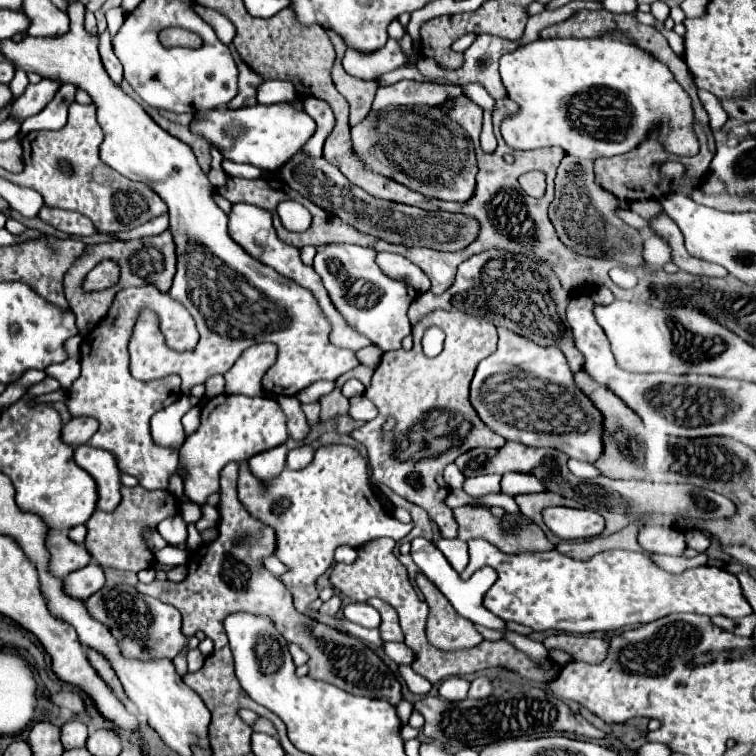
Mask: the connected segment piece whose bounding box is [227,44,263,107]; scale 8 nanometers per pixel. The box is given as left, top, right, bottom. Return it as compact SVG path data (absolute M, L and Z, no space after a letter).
M230 44L228 47L233 58L237 61L237 67L239 67L239 95L231 103L227 103L227 107L253 105L253 95L257 94L258 87L263 83L260 81L263 81L263 79L259 73L251 71L247 67L247 63L243 63L243 59L239 59L239 54L233 44Z

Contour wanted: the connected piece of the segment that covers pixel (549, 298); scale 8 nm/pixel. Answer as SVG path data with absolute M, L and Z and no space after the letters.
M491 249L467 259L467 263L463 263L461 269L457 271L455 285L447 289L447 293L443 295L433 295L431 291L421 293L413 301L409 315L411 323L415 323L425 313L435 309L447 311L455 309L481 315L487 321L493 321L493 325L505 325L515 333L533 339L537 345L543 347L557 345L565 353L571 371L577 373L583 367L583 355L575 349L571 327L565 319L565 309L571 299L573 299L571 291L563 289L559 277L555 275L555 271L551 271L549 263L533 261L527 255L513 255L507 251Z

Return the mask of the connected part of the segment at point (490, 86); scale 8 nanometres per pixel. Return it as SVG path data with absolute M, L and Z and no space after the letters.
M479 35L475 43L465 51L465 63L457 71L443 71L433 59L421 57L421 73L427 77L447 77L458 85L481 81L493 99L505 97L505 87L499 77L499 57L517 49L519 41L505 41L495 35Z

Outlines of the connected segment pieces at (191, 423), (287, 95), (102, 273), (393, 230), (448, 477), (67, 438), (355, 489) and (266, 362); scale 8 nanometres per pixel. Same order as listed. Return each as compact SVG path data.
M195 405L191 407L191 411L183 417L183 427L185 427L185 435L191 435L197 427L199 427L199 417L201 417L201 409Z
M265 81L259 87L257 95L259 103L279 103L279 101L291 103L293 99L297 99L297 89L291 81Z
M101 261L83 281L85 291L101 291L115 285L119 279L119 267L113 261Z
M303 153L295 155L285 165L285 183L291 185L309 201L313 201L315 205L319 205L321 209L341 217L355 229L371 233L389 243L403 243L407 247L431 247L437 251L459 251L471 245L479 235L479 223L469 215L447 211L425 211L413 205L401 205L371 197L361 187L351 185L351 181L323 157L309 157Z
M451 463L447 469L445 469L445 481L449 487L453 489L461 489L463 487L463 481L465 481L465 475L459 471L459 467L455 463Z
M73 417L65 427L63 427L63 441L77 447L77 445L83 445L91 439L91 435L97 431L99 423L97 419L91 419L91 417Z
M323 445L315 451L315 457L307 467L299 471L285 467L269 485L261 485L259 479L251 475L245 461L239 467L237 491L239 501L253 517L275 529L275 557L289 567L289 573L285 573L281 581L293 593L297 611L313 617L319 617L319 611L309 607L319 597L315 581L331 567L333 551L339 545L357 549L359 545L379 537L399 541L413 529L413 523L399 523L387 509L383 509L383 503L371 489L369 461L351 445Z
M273 343L251 345L224 375L225 388L229 388L229 394L263 395L261 379L275 359L277 349Z

